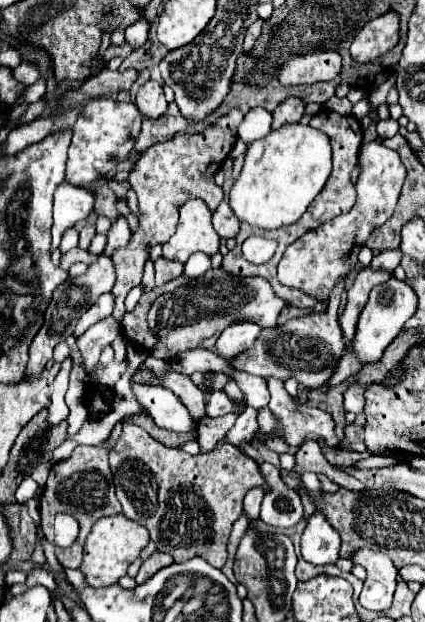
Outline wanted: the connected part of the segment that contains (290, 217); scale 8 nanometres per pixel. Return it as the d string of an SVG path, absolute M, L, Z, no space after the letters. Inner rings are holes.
M301 122L283 124L283 128L271 130L265 138L255 140L247 148L245 166L229 194L229 206L233 208L239 220L249 222L251 226L265 228L265 230L287 226L303 216L307 206L325 186L329 174L331 174L331 140L327 140L327 134L311 128L309 124L301 124Z

